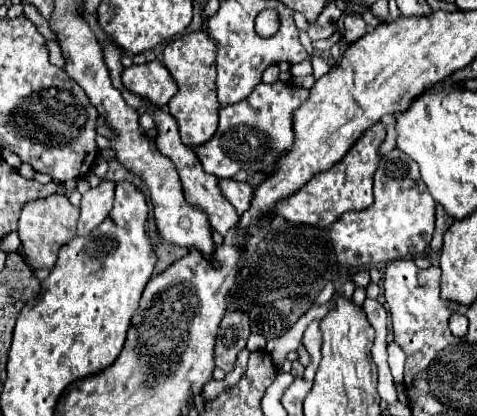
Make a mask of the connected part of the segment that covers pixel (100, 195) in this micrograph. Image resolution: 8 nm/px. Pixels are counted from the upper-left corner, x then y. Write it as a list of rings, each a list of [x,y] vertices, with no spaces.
[[[101,181],[95,189],[89,189],[83,195],[77,235],[87,235],[111,213],[113,197],[115,197],[115,183],[113,181]]]

